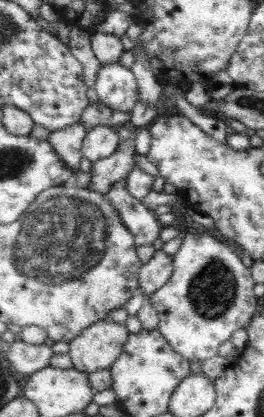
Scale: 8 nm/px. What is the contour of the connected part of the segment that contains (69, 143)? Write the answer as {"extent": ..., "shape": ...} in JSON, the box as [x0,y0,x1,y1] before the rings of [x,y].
{"extent":[48,122,88,172],"shape":[[[78,122],[60,131],[51,132],[48,136],[48,141],[55,147],[56,153],[59,153],[64,163],[75,172],[80,169],[84,158],[83,143],[88,132],[85,123]]]}

